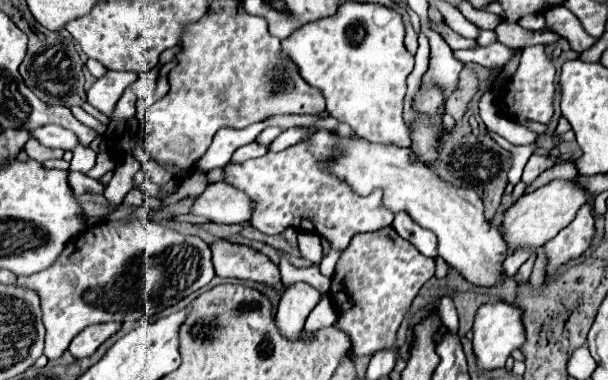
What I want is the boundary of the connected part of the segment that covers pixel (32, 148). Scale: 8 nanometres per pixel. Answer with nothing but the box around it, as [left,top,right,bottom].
[26,138,62,162]

